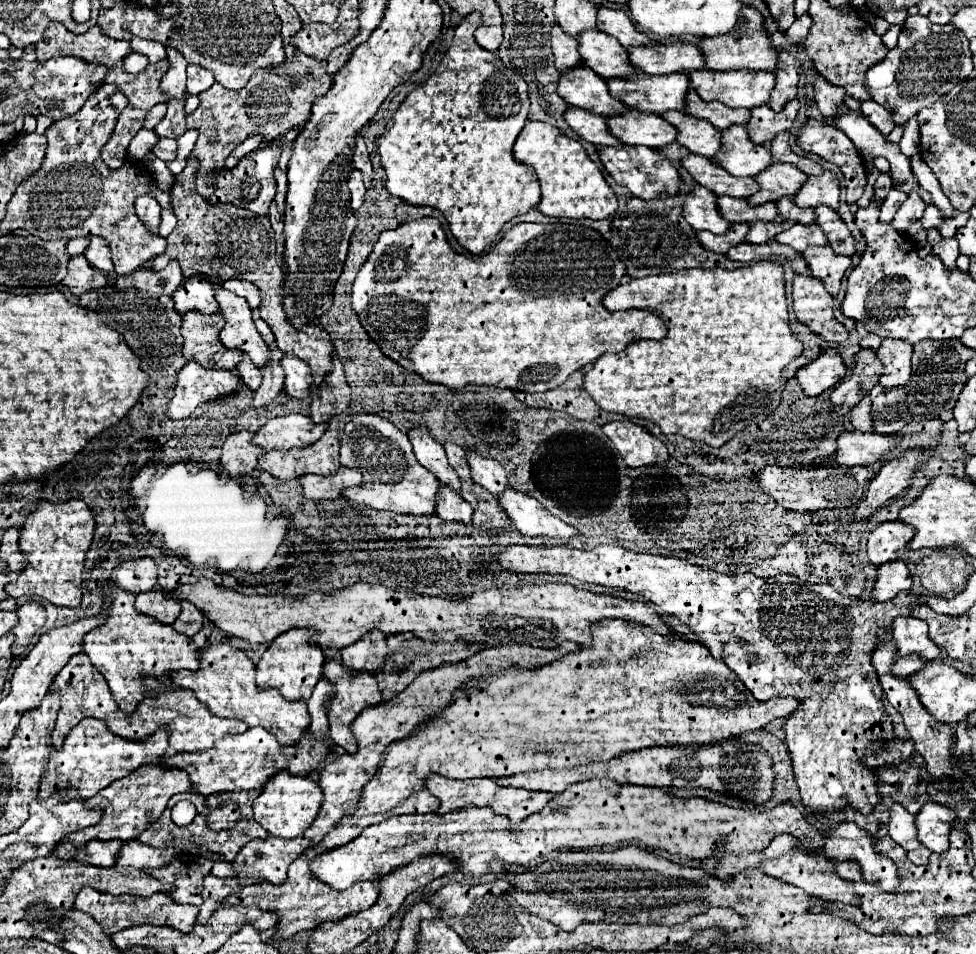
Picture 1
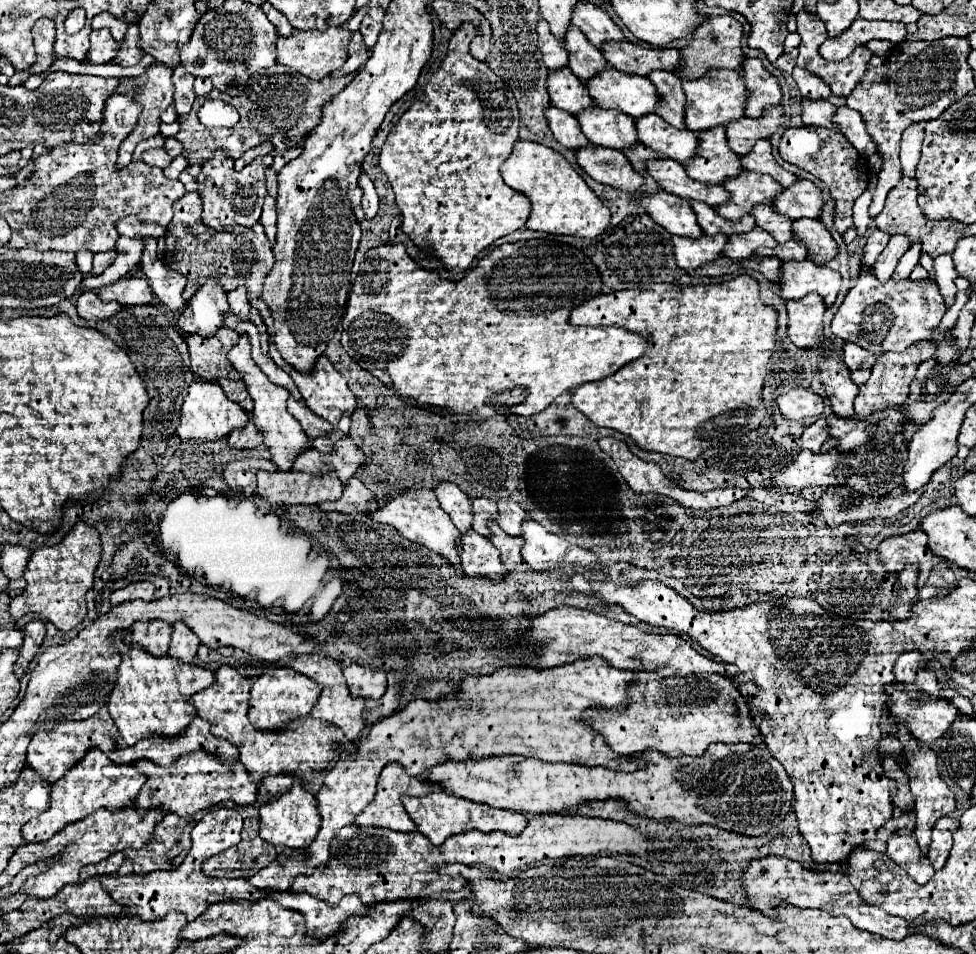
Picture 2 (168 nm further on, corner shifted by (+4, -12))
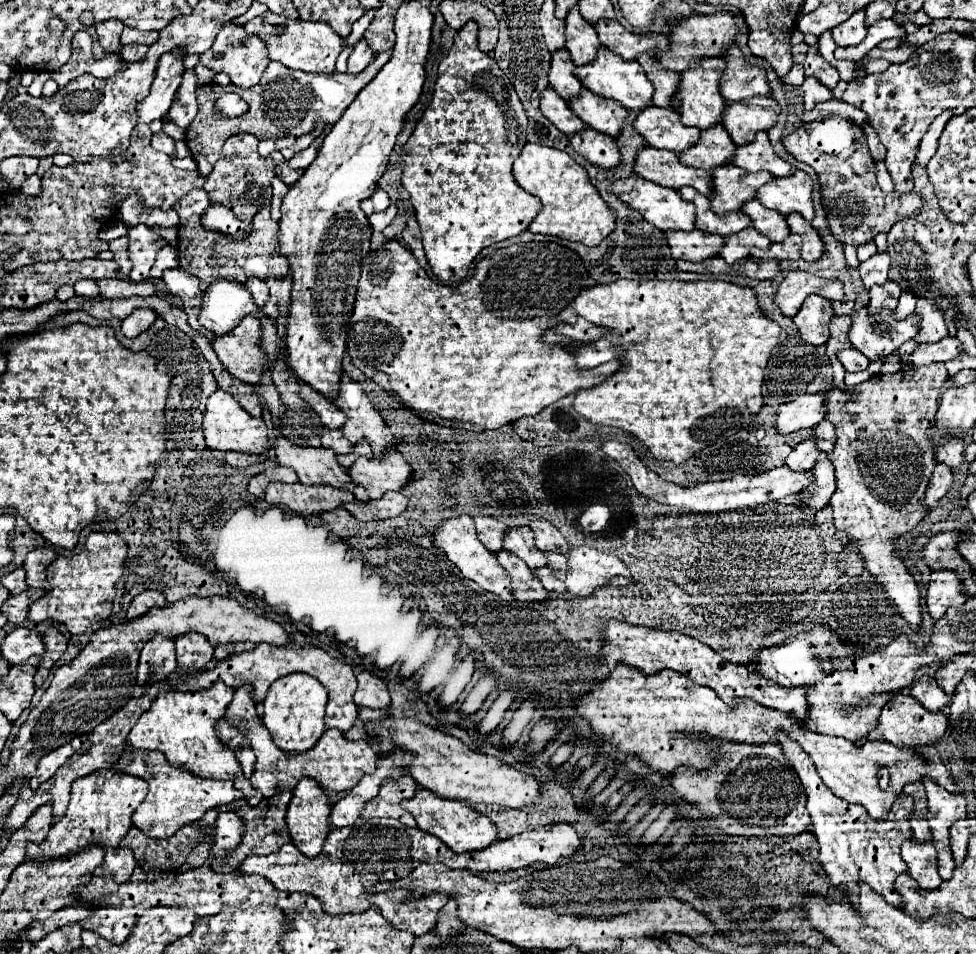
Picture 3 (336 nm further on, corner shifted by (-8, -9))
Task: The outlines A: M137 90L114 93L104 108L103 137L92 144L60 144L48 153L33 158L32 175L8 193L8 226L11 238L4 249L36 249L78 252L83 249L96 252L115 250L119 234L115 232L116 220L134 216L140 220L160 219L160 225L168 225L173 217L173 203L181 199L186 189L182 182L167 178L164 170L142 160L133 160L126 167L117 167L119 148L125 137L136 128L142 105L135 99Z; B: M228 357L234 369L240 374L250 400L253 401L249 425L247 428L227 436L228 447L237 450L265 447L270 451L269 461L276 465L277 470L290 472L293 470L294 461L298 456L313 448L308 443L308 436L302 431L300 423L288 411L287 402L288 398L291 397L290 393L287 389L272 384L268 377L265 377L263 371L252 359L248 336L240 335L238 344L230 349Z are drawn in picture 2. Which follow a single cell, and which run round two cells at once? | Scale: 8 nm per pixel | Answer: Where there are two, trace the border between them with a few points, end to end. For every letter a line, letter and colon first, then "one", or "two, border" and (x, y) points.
A: one
B: two, border (251, 417), (261, 436), (263, 446)

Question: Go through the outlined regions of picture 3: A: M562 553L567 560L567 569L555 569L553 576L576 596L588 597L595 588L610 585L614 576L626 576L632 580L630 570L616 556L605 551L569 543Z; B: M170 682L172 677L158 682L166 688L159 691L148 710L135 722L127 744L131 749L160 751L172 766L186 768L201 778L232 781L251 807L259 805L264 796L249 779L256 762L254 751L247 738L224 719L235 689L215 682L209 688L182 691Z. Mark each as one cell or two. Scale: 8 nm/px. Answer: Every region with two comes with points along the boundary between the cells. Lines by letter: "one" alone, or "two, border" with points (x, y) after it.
A: one
B: two, border (223, 717), (214, 725), (217, 738), (232, 752), (243, 775), (248, 779)

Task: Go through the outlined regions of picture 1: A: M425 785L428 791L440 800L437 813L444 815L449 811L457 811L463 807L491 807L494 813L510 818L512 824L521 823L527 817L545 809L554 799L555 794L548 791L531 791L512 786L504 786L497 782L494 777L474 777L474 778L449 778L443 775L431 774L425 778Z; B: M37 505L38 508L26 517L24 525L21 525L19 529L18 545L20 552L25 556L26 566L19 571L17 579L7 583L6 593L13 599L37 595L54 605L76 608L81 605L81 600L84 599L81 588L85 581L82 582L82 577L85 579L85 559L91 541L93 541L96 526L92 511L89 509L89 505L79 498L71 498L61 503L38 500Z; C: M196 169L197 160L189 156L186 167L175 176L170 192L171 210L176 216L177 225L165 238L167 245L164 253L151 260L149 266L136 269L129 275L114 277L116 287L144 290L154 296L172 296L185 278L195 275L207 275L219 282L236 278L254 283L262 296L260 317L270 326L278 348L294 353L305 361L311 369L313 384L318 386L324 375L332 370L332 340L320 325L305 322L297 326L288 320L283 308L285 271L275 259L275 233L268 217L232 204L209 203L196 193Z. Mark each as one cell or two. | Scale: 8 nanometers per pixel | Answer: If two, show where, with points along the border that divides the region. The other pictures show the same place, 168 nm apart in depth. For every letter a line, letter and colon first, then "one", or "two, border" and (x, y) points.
A: one
B: one
C: two, border (149, 265), (153, 270), (160, 270), (174, 259), (178, 262), (180, 270), (185, 277)

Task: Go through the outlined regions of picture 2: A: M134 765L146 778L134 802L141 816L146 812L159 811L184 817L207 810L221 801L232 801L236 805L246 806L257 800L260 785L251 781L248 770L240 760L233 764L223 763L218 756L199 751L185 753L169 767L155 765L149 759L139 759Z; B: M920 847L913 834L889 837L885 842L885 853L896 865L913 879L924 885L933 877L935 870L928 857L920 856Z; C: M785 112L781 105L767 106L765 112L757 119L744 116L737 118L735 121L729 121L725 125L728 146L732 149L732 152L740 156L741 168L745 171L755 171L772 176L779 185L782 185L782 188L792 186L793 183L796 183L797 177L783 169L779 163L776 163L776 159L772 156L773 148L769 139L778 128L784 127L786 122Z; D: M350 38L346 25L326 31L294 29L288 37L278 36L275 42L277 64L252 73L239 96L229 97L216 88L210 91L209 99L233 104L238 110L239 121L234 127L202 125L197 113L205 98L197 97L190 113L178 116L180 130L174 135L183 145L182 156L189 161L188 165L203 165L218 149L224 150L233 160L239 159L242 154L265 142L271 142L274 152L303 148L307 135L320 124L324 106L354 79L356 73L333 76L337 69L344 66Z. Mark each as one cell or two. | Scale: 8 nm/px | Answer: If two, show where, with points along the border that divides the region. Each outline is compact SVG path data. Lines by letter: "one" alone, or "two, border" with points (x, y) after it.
A: one
B: one
C: two, border (768, 139), (760, 138), (747, 152), (740, 156)
D: two, border (277, 64), (281, 63), (291, 67), (313, 80), (319, 80), (332, 75)

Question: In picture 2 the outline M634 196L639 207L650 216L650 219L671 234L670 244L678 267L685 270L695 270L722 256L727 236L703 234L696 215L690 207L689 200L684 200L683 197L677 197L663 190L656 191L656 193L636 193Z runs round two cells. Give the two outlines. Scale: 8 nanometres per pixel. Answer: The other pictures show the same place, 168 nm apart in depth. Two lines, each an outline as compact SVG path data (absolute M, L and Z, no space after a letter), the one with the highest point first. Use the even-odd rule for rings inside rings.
M663 190L656 193L636 193L634 196L650 219L671 235L693 238L701 236L701 227L689 200Z
M701 234L698 238L671 235L673 257L681 269L698 269L722 256L727 236Z

